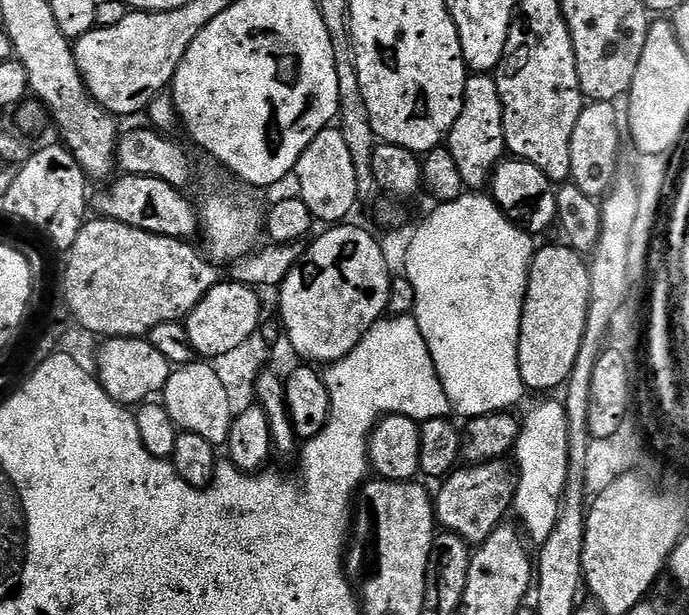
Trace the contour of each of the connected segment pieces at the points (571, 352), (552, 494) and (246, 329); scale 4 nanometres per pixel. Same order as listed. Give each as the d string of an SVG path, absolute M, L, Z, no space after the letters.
M563 243L552 244L532 257L520 323L518 362L525 389L548 392L567 385L578 358L590 306L590 274L585 257Z
M561 401L546 402L540 416L532 412L523 421L521 436L514 449L516 456L517 485L513 507L522 518L525 531L529 532L535 545L542 545L556 525L558 501L564 495L568 481L568 419Z
M221 282L215 284L209 292L194 306L194 310L183 321L186 334L190 334L190 346L197 357L211 362L222 354L230 354L237 346L242 346L246 338L257 335L260 324L260 296L257 289L248 284Z

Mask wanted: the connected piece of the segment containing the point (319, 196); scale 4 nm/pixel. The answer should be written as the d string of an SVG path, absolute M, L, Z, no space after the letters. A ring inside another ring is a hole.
M329 126L322 129L302 150L302 158L298 158L294 181L295 191L302 202L306 202L306 210L310 210L313 221L324 223L324 226L336 226L356 208L356 200L361 199L358 190L358 174L354 166L354 158L350 158L350 150L346 146L346 138L342 138L339 127Z

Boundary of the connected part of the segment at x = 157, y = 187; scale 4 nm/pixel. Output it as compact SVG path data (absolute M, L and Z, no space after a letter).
M120 174L120 175L117 175L115 177L115 179L113 179L111 181L111 183L109 183L107 185L107 187L108 186L109 186L109 188L106 189L105 192L102 193L101 196L97 198L97 200L96 200L96 197L94 200L95 211L97 208L97 210L100 211L97 213L99 213L99 215L101 217L103 217L103 219L113 220L114 222L122 222L126 226L134 226L138 230L146 230L150 234L158 234L159 236L173 236L175 240L188 240L189 238L192 238L192 235L194 235L195 232L197 235L197 232L198 232L198 208L197 208L197 205L195 203L191 204L191 202L188 201L186 197L184 197L185 193L183 191L181 191L181 189L175 188L174 186L170 186L166 182L162 182L162 178L146 178L145 176L129 176L127 174Z

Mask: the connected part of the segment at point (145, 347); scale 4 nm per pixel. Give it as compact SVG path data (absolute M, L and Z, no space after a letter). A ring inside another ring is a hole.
M114 336L99 345L95 375L100 385L114 398L114 402L125 406L139 406L164 391L166 382L172 377L174 366L146 338L139 336Z

